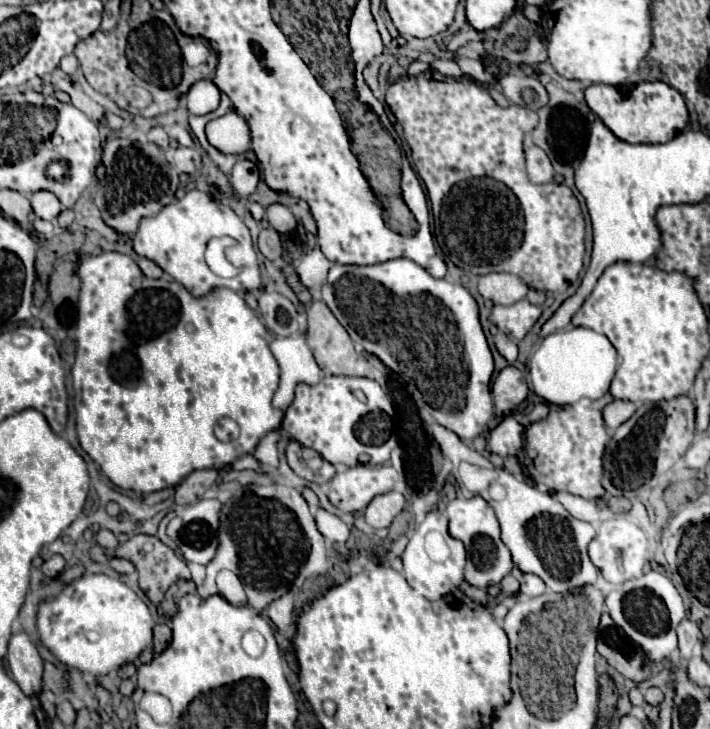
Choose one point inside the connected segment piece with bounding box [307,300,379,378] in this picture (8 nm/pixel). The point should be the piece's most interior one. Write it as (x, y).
(333, 349)

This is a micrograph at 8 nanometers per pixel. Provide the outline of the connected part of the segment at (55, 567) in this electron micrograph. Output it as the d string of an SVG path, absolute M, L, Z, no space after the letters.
M55 554L55 556L51 556L51 558L47 558L45 562L43 562L43 566L41 566L41 570L47 574L47 576L55 576L55 574L59 574L61 570L63 570L63 566L65 566L65 560L63 560L63 556L59 556L59 554Z

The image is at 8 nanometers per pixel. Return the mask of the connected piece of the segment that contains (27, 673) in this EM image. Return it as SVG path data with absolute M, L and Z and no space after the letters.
M25 632L11 636L7 660L13 672L13 680L19 684L19 688L29 698L37 698L43 690L43 660Z

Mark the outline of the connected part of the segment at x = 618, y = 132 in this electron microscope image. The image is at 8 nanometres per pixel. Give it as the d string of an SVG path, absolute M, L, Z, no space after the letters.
M661 80L633 82L631 94L623 94L617 86L593 84L585 88L585 102L617 138L631 144L667 142L675 134L679 134L689 122L689 110L685 98L673 86Z

